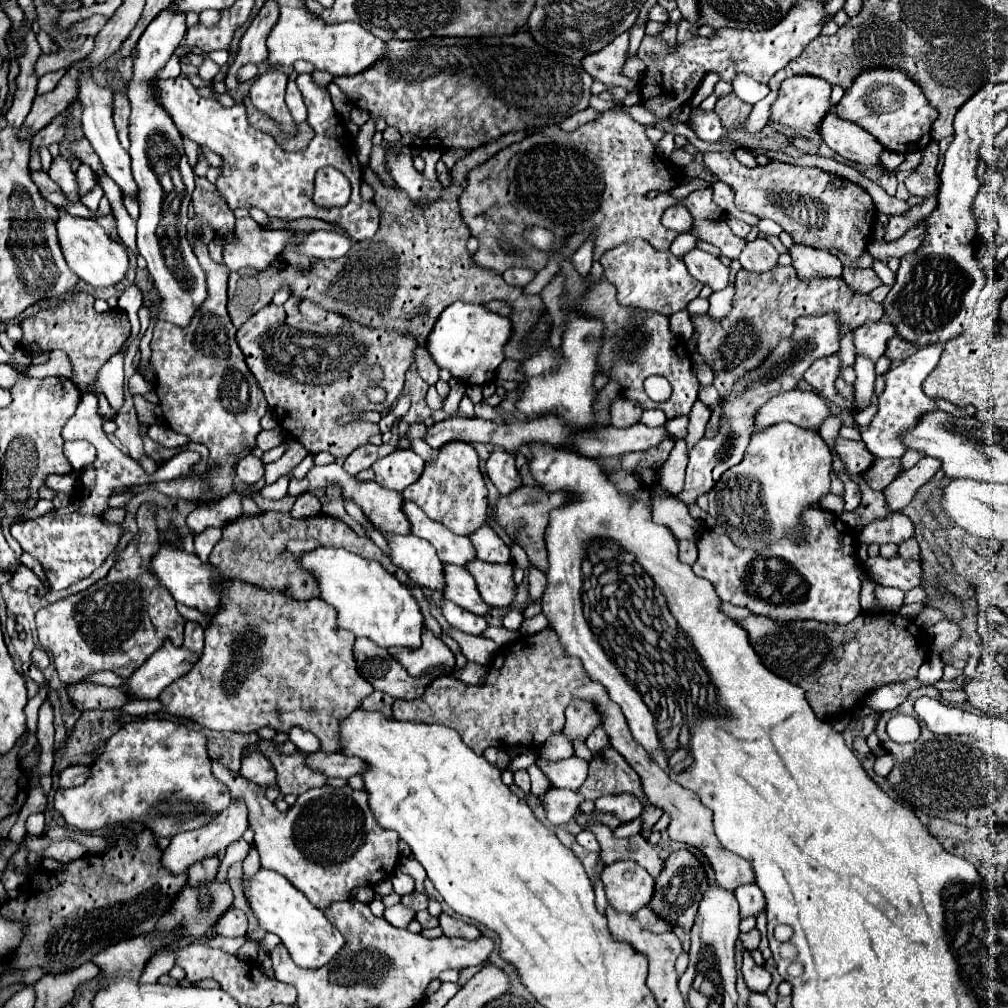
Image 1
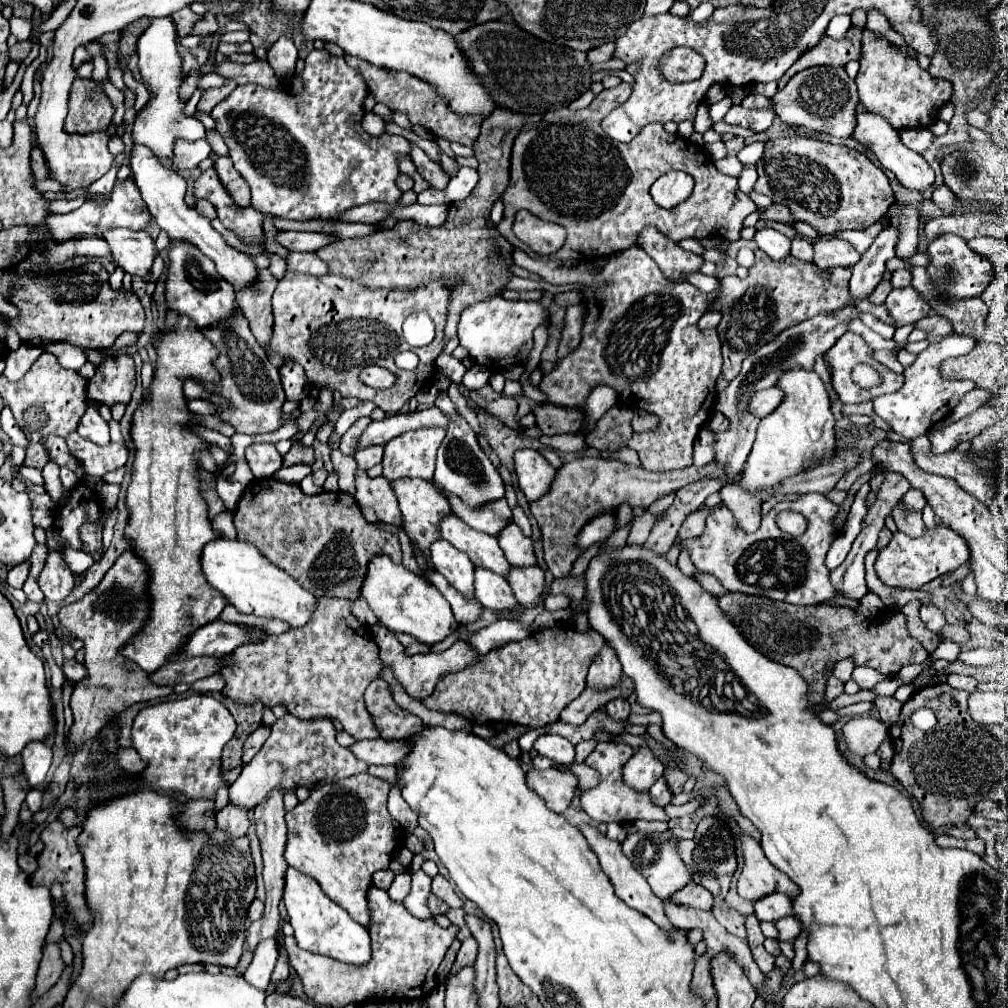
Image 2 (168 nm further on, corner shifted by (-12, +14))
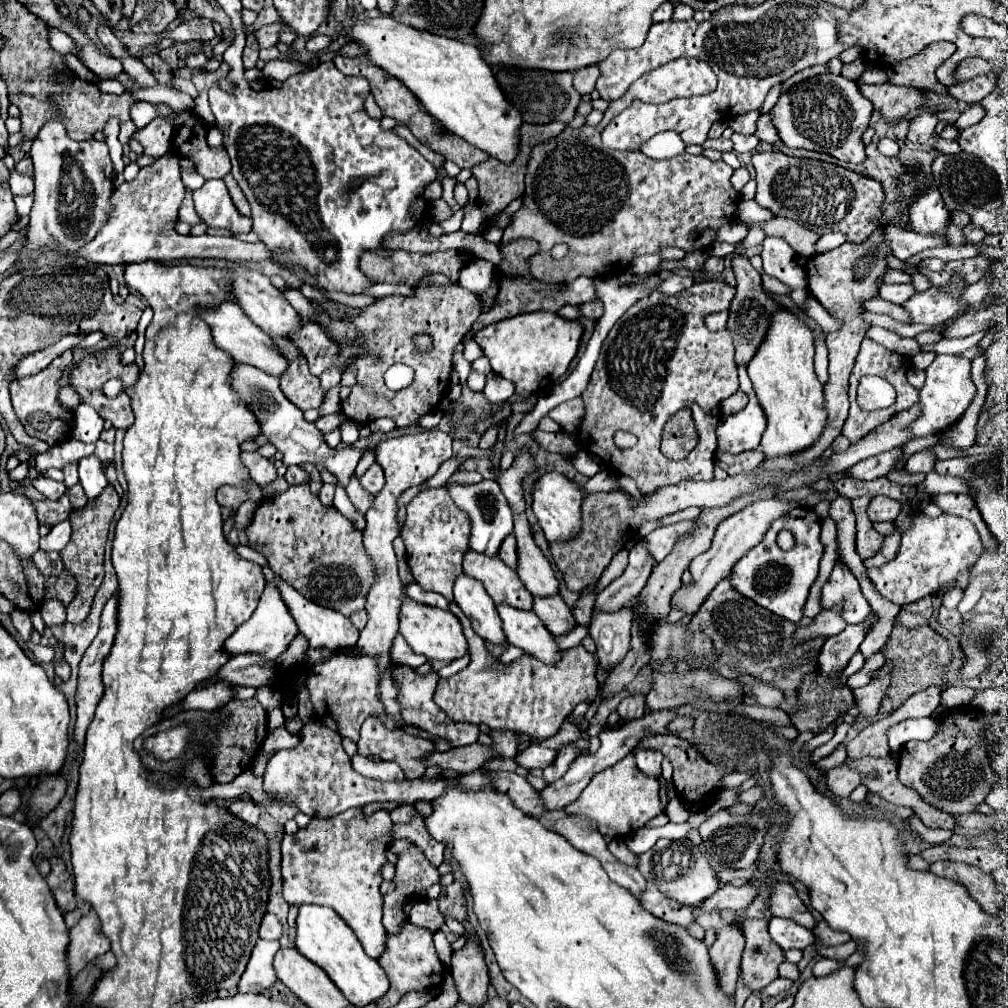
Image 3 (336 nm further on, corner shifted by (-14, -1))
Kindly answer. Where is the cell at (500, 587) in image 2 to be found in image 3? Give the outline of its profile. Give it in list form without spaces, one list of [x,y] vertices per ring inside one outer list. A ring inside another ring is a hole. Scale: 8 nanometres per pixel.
[[[496,604],[496,610],[502,620],[502,628],[508,644],[526,650],[542,662],[554,664],[560,656],[554,636],[530,610],[510,608],[508,604]]]

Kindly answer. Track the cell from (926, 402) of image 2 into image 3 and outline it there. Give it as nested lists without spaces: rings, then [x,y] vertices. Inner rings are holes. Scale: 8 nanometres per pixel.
[[[938,354],[934,362],[926,368],[926,384],[920,390],[920,414],[916,420],[912,420],[906,430],[910,432],[910,438],[924,438],[928,434],[944,432],[952,424],[956,424],[966,408],[972,404],[976,396],[976,386],[970,378],[970,360],[966,356],[948,356],[948,354]]]

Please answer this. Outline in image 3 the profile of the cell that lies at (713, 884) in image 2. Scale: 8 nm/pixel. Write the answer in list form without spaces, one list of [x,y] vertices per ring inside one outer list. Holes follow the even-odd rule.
[[[738,916],[732,920],[732,924],[736,924],[746,938],[746,946],[742,952],[744,982],[746,986],[750,986],[750,990],[760,992],[778,978],[778,966],[784,962],[782,948],[778,948],[778,944],[770,940],[766,918],[752,920],[746,916]]]

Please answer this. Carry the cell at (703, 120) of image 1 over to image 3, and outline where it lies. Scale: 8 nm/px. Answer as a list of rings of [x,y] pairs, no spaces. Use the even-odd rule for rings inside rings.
[[[734,132],[732,134],[732,142],[734,142],[734,150],[736,152],[752,152],[756,146],[758,146],[758,138],[754,136],[754,134],[738,134],[738,132]]]

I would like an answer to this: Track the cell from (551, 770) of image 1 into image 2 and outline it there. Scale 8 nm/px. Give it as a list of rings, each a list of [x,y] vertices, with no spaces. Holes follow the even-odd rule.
[[[542,735],[534,741],[534,749],[544,755],[550,757],[554,763],[572,763],[574,761],[574,745],[560,737],[560,735]]]

